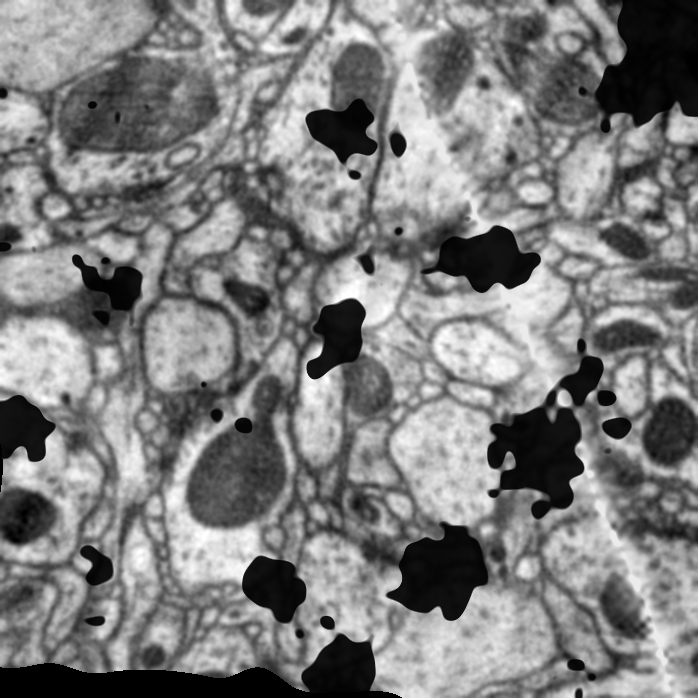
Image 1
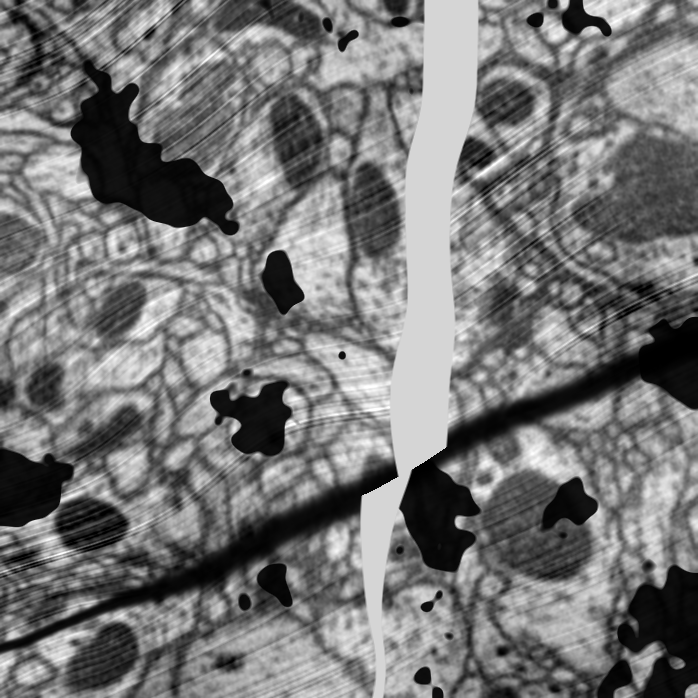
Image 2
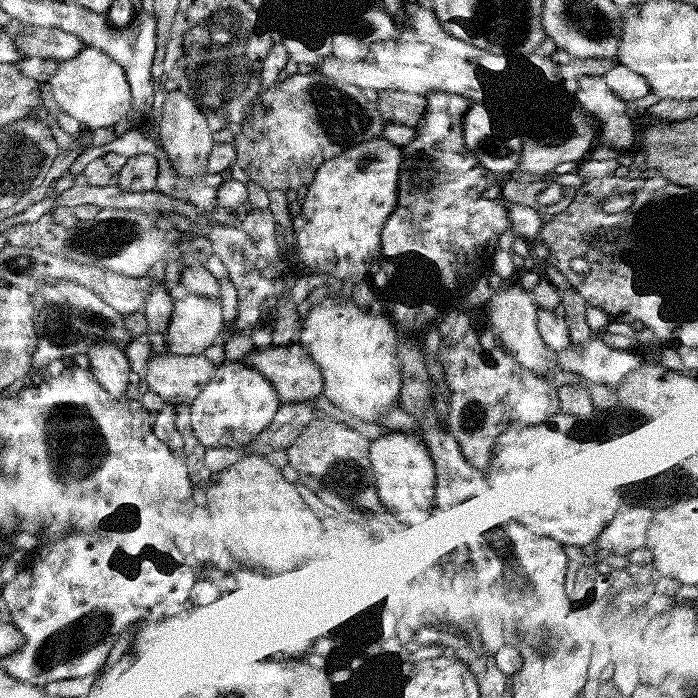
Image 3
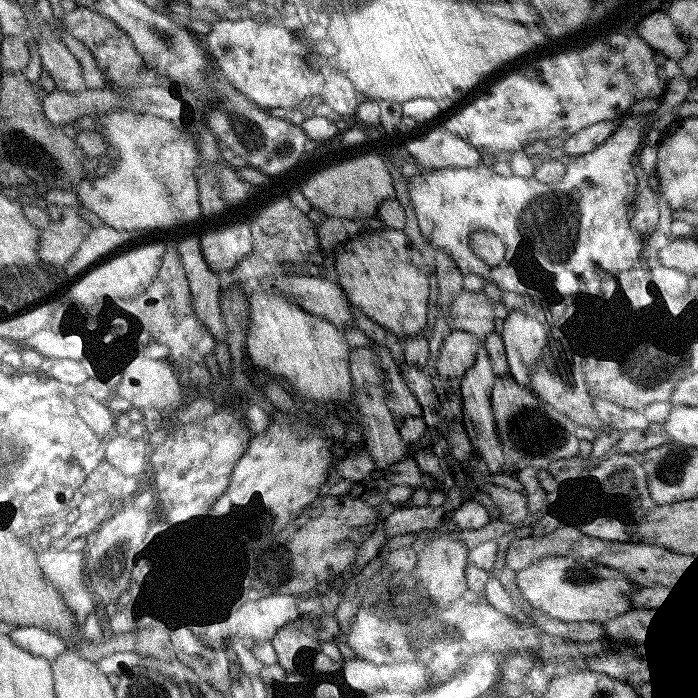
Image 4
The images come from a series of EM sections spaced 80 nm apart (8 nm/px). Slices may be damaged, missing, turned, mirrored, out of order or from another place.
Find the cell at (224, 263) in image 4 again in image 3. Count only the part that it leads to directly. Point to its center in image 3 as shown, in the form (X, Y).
(404, 469)

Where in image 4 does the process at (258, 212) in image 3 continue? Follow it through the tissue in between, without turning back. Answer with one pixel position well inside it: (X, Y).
(381, 437)

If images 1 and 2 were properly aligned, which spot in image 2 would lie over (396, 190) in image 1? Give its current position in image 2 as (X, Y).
(326, 297)

